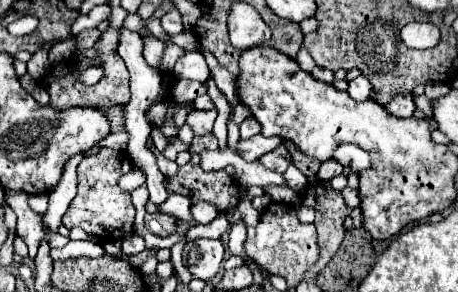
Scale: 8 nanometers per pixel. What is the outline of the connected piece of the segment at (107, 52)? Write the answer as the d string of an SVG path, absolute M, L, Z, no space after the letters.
M108 27L100 35L98 43L92 49L88 49L86 53L82 53L82 57L86 57L86 59L92 61L90 65L102 65L102 69L104 69L102 79L96 85L92 85L92 87L86 87L84 83L78 81L78 75L80 75L82 67L78 67L76 63L70 65L68 75L64 75L64 77L56 77L52 73L46 73L38 83L42 87L46 87L46 91L50 95L50 107L54 107L56 111L64 111L64 109L70 109L70 107L94 107L94 109L102 111L102 109L108 109L108 107L114 107L114 105L128 103L130 101L130 87L128 87L130 75L126 71L126 65L124 65L122 57L116 51L118 45L120 45L120 33L114 27Z

